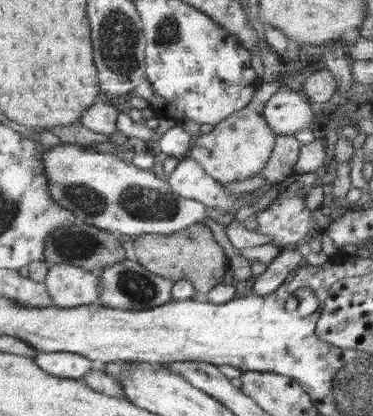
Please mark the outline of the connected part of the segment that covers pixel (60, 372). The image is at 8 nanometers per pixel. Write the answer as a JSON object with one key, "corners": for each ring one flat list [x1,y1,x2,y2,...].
{"corners":[[68,351,39,352,34,360,47,373,74,380,82,380,91,369,98,365,92,359]]}

